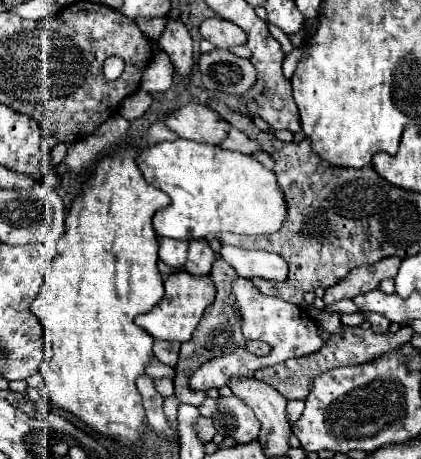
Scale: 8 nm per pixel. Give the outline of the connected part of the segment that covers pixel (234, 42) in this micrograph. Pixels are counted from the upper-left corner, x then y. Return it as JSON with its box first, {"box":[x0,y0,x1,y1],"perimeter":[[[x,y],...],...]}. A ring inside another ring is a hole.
{"box":[200,18,244,48],"perimeter":[[[206,18],[200,24],[200,34],[216,48],[230,48],[244,44],[244,32],[236,24],[222,18]]]}

